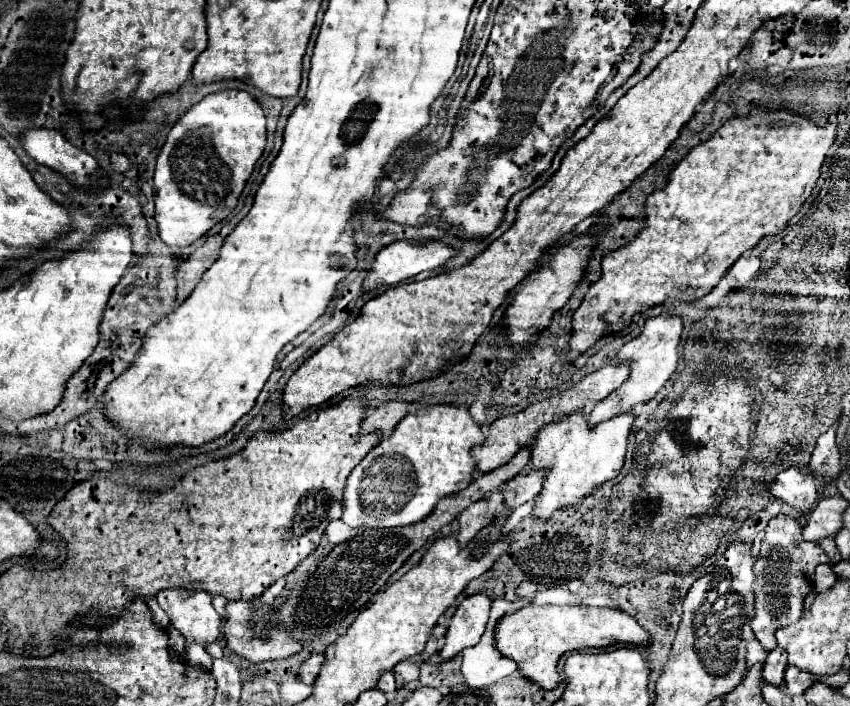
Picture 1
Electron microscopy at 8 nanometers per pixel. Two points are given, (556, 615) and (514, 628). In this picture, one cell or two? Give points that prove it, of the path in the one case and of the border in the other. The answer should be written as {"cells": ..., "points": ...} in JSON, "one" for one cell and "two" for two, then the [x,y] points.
{"cells":"one","points":[[535,622]]}

